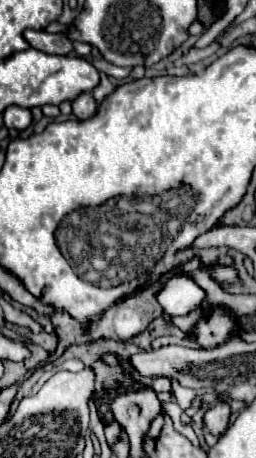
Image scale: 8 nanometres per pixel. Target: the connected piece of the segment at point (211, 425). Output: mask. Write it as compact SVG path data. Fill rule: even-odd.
M218 402L216 406L212 406L204 414L204 424L208 426L208 430L212 434L220 434L220 432L226 430L228 418L230 418L230 406L228 406L228 402Z

